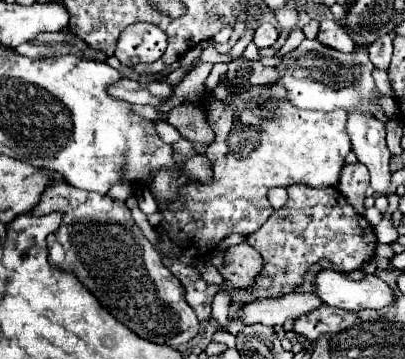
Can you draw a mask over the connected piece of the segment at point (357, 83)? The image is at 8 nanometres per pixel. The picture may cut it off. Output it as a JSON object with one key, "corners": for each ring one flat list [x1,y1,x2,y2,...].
{"corners":[[305,38,299,48,293,52,285,54,283,60,275,66,279,72,277,84,283,84,287,90,287,100,299,110,323,110,323,112,333,112,333,110,357,110,367,116,377,116,381,112,381,92,375,86,375,80,371,76,373,64,369,60,369,50,367,46,357,48,353,54,343,54,339,50,327,48,319,40,309,40]]}

